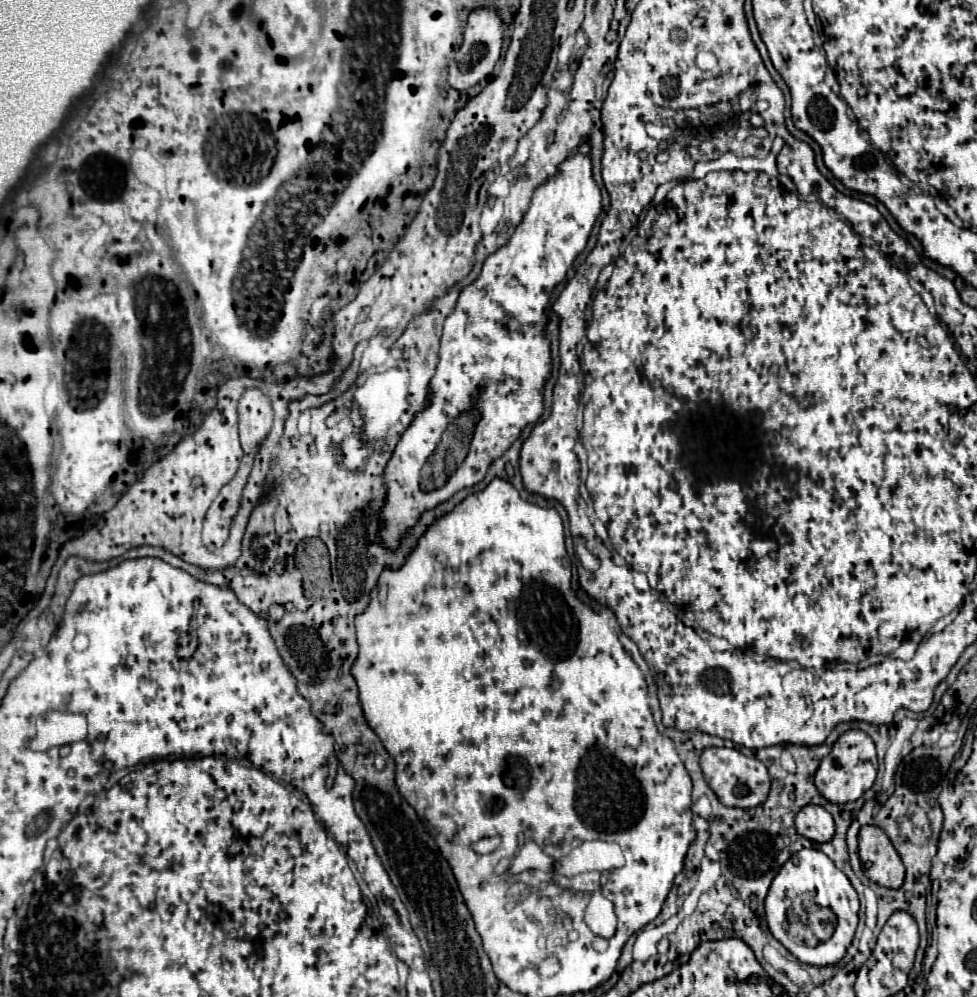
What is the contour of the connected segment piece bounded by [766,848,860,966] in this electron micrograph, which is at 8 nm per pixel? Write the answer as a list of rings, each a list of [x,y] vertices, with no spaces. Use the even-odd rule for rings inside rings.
[[[804,848],[804,850],[796,852],[796,854],[792,854],[790,860],[780,868],[776,878],[772,880],[768,896],[766,896],[766,922],[768,922],[768,928],[770,928],[772,936],[780,944],[784,944],[784,948],[792,956],[796,956],[802,964],[810,964],[810,966],[834,966],[844,958],[848,946],[852,944],[852,938],[854,938],[854,932],[856,932],[856,926],[859,923],[859,909],[858,894],[852,888],[846,874],[842,870],[838,870],[834,866],[834,862],[824,852],[820,852],[816,848],[808,848],[808,850]],[[804,892],[814,892],[814,900],[820,906],[830,907],[830,910],[836,916],[834,934],[826,942],[820,942],[814,948],[810,948],[806,944],[798,944],[794,940],[788,940],[788,934],[786,934],[786,912],[790,910],[792,902]]]

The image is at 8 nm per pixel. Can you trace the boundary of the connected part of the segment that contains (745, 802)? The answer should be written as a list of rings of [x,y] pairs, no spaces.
[[[706,748],[700,756],[700,766],[704,772],[704,780],[712,788],[712,792],[718,796],[718,800],[724,806],[736,806],[736,808],[754,808],[762,804],[770,790],[770,776],[766,766],[756,760],[748,758],[736,748]]]

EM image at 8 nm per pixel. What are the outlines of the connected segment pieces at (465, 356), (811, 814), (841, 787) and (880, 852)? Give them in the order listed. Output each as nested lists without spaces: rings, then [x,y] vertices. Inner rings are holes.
[[[588,144],[578,146],[574,150],[574,156],[560,164],[558,174],[534,192],[530,208],[508,244],[486,258],[478,280],[460,292],[454,312],[446,318],[440,342],[440,362],[428,386],[430,406],[422,408],[414,416],[384,470],[384,482],[388,490],[386,502],[380,508],[378,516],[380,546],[386,550],[396,550],[400,546],[400,540],[410,528],[418,524],[420,516],[426,510],[432,510],[438,504],[446,502],[458,490],[482,482],[490,464],[500,458],[514,440],[520,438],[522,430],[528,424],[540,418],[544,410],[542,386],[550,376],[550,342],[544,336],[544,310],[554,286],[566,278],[566,272],[574,264],[576,256],[584,250],[590,230],[602,210],[602,196],[592,180],[588,150]],[[504,318],[516,318],[520,322],[522,334],[510,332],[502,324]]]
[[[804,806],[796,814],[796,830],[800,836],[824,844],[834,836],[834,820],[822,806]]]
[[[848,730],[836,740],[832,752],[822,758],[814,774],[814,784],[826,800],[836,804],[846,804],[858,800],[874,784],[876,770],[878,770],[878,760],[872,738],[862,730]]]
[[[862,826],[858,840],[864,874],[880,886],[900,888],[904,882],[904,864],[890,838],[878,826]]]

